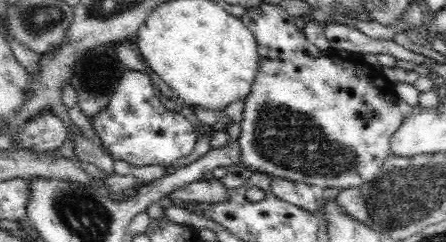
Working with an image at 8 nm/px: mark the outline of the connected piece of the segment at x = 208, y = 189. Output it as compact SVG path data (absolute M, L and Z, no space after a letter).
M213 177L211 180L200 179L196 182L191 182L178 190L170 192L170 198L175 198L178 202L184 200L197 203L221 203L229 199L228 191L230 188L226 187L220 179Z

